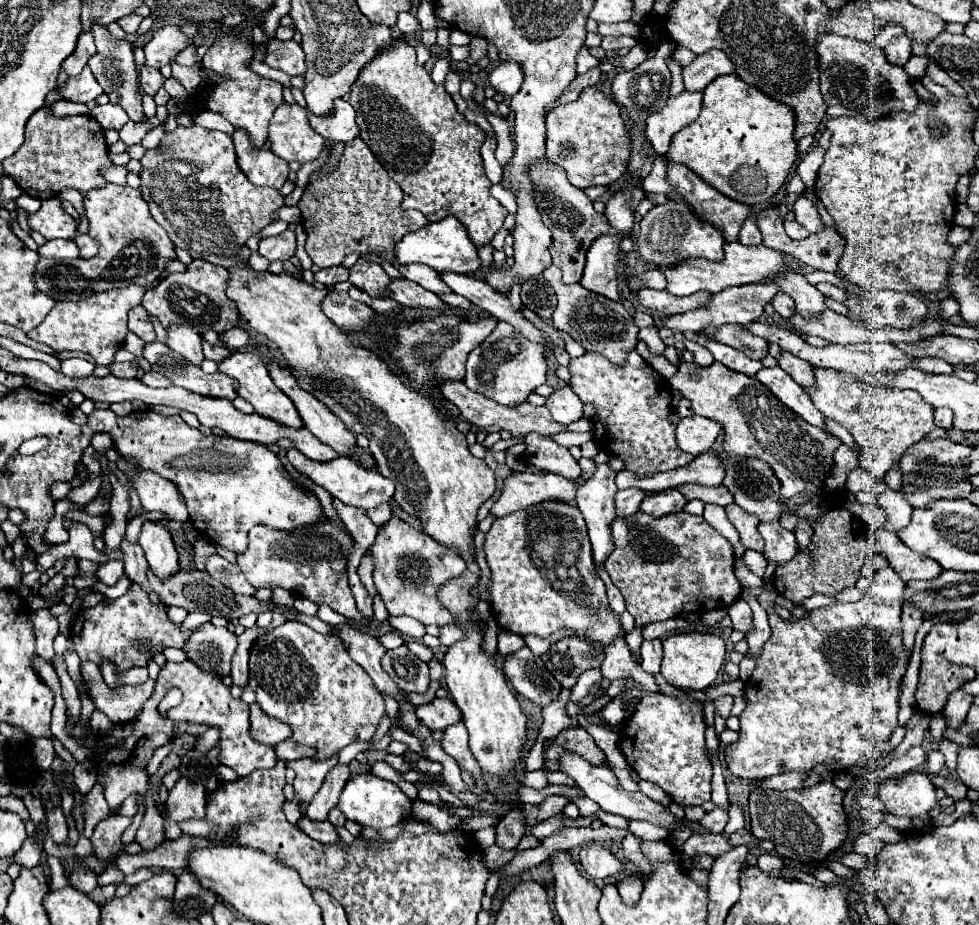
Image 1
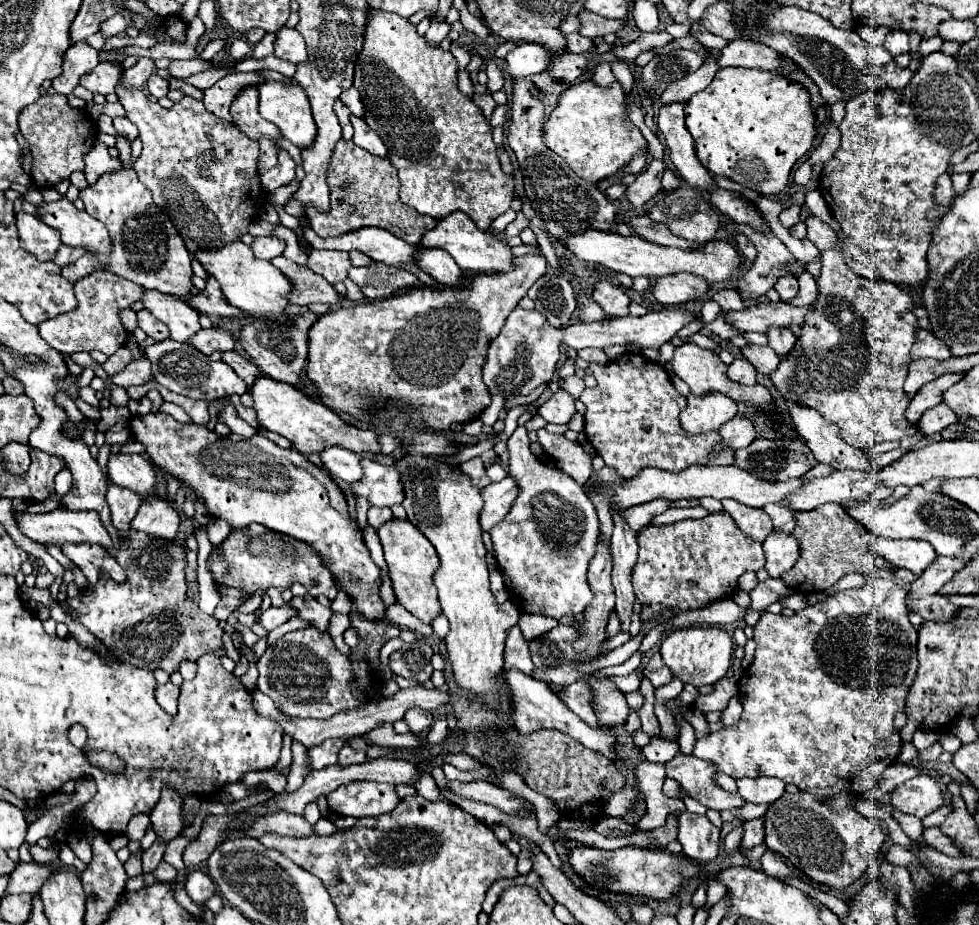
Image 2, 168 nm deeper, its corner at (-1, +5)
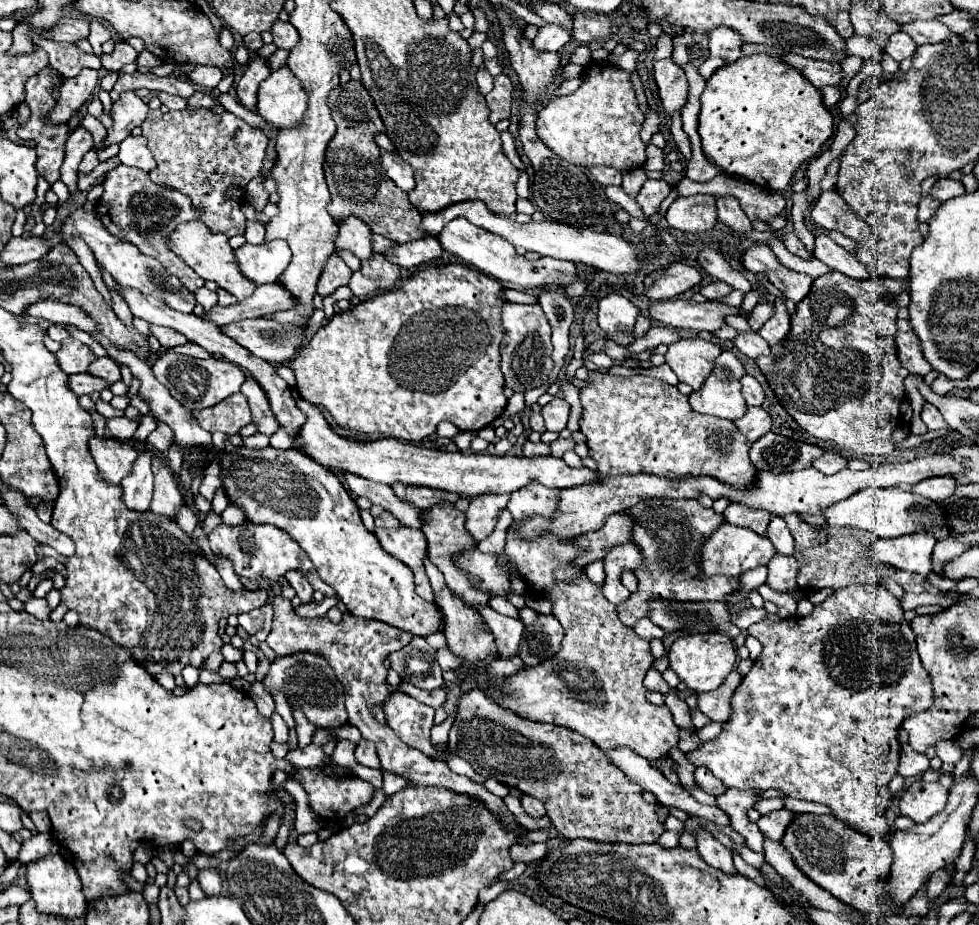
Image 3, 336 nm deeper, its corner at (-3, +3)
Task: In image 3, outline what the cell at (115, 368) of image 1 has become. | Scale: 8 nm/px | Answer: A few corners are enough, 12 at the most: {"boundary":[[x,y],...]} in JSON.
{"boundary":[[111,357],[95,359],[89,373],[109,383],[121,379],[121,367]]}

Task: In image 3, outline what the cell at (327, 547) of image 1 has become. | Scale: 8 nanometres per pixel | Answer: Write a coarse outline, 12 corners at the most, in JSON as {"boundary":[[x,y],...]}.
{"boundary":[[219,525],[217,559],[271,591],[289,571],[335,597],[307,553],[273,525]]}

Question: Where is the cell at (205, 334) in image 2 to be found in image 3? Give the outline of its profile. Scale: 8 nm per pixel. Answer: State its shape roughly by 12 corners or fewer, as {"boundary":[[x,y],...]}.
{"boundary":[[193,341],[175,347],[175,353],[209,359],[207,353],[201,345]]}

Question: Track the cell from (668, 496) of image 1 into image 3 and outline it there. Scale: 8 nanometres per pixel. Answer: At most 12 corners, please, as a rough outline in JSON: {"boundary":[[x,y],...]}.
{"boundary":[[629,513],[609,515],[605,525],[577,539],[585,567],[603,559],[613,547],[629,543]]}

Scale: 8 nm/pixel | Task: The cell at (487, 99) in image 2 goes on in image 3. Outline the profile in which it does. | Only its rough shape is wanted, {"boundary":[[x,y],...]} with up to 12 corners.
{"boundary":[[487,69],[477,73],[477,89],[481,95],[487,95],[493,89],[493,77]]}

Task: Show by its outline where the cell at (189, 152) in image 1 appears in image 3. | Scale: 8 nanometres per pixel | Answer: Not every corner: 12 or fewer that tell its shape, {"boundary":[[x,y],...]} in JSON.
{"boundary":[[207,107],[149,111],[149,179],[213,233],[243,235],[227,193],[261,173],[267,135]]}

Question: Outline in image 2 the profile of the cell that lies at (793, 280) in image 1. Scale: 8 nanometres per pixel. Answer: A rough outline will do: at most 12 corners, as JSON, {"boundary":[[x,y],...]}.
{"boundary":[[735,223],[757,249],[757,261],[739,279],[739,295],[767,293],[795,261],[771,233]]}

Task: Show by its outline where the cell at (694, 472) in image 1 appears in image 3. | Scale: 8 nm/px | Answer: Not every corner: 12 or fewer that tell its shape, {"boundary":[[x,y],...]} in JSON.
{"boundary":[[749,407],[735,427],[753,443],[771,429],[763,407]]}

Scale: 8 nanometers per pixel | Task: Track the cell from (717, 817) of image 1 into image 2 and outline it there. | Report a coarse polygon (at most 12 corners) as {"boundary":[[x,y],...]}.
{"boundary":[[679,813],[679,843],[695,861],[715,861],[719,829],[695,813]]}

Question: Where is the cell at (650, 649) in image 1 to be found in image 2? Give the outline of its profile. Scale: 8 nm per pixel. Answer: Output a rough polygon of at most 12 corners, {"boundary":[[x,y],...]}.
{"boundary":[[659,653],[643,669],[653,687],[667,685],[673,679],[671,669]]}

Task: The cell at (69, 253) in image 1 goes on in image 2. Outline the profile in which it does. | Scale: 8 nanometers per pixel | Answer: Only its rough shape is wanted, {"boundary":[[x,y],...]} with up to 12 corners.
{"boundary":[[23,211],[17,215],[21,247],[39,261],[55,257],[59,231]]}

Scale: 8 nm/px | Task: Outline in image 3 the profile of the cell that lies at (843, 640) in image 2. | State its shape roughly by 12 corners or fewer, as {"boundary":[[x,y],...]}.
{"boundary":[[883,585],[747,629],[727,787],[885,837],[903,719],[933,703]]}

